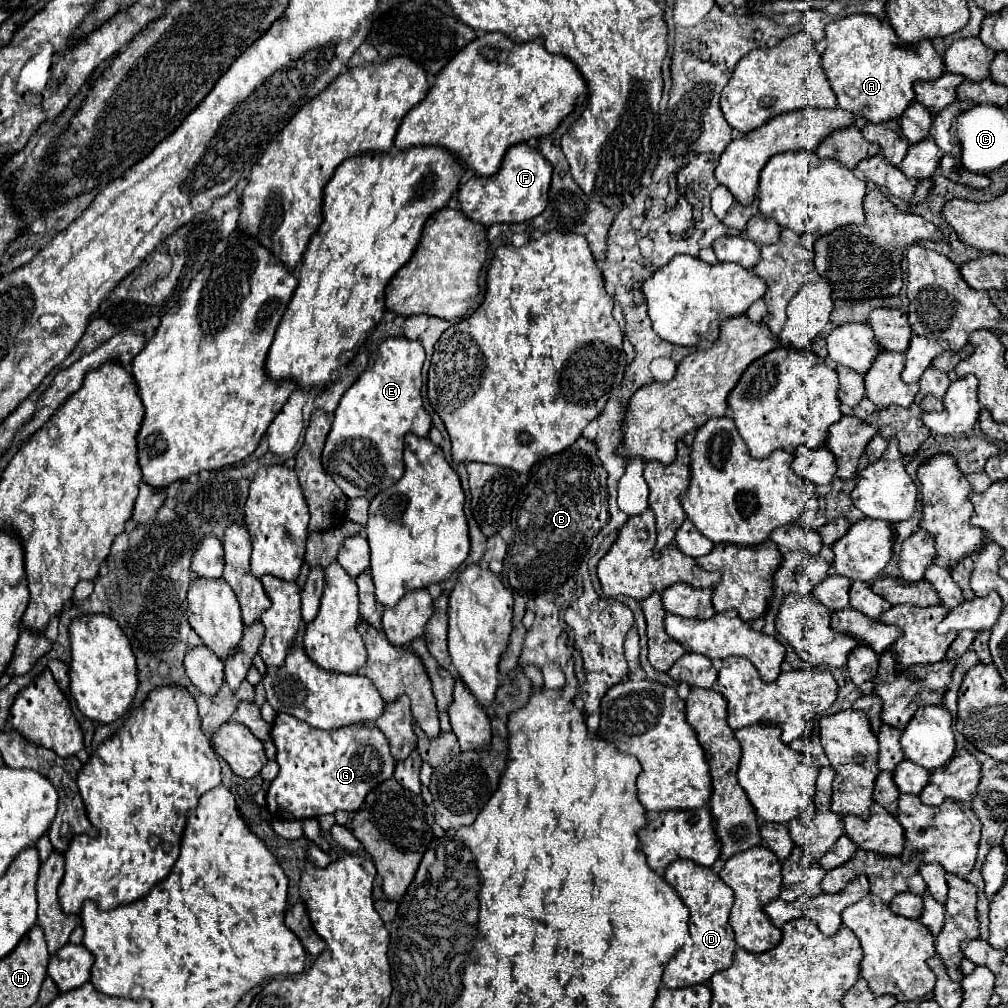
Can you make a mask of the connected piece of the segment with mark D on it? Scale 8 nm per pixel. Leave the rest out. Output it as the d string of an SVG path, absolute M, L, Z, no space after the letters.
M677 859L667 867L665 881L679 893L681 901L689 909L689 937L685 939L679 955L665 965L663 983L671 989L691 987L695 983L707 983L711 975L731 967L737 943L733 929L729 927L729 911L733 907L733 889L711 867L699 867L689 859Z

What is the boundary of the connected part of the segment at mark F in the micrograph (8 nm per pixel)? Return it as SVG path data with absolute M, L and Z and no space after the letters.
M527 143L513 145L501 163L501 169L495 175L491 177L473 175L463 181L463 185L459 187L461 211L469 219L485 227L491 227L495 223L523 223L527 219L533 219L549 203L551 175L553 167L543 157L543 153L539 153L539 149L531 149Z

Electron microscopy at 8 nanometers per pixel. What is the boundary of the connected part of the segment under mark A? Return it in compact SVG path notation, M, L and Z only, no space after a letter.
M849 15L825 27L827 49L821 65L839 99L839 107L867 119L883 123L901 117L913 103L915 81L935 81L943 75L943 57L925 39L919 45L901 45L893 27L871 15Z

